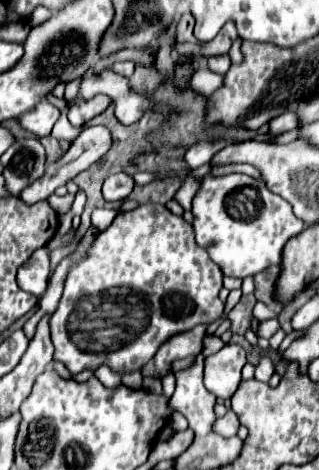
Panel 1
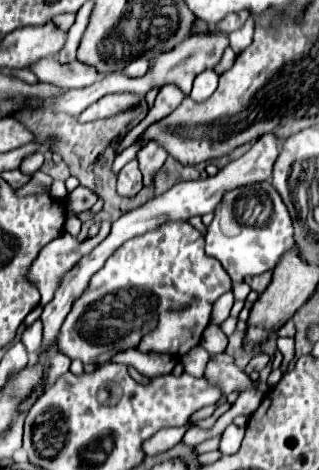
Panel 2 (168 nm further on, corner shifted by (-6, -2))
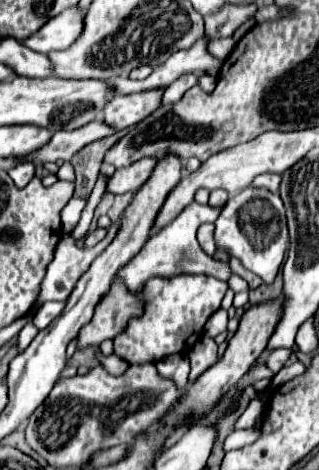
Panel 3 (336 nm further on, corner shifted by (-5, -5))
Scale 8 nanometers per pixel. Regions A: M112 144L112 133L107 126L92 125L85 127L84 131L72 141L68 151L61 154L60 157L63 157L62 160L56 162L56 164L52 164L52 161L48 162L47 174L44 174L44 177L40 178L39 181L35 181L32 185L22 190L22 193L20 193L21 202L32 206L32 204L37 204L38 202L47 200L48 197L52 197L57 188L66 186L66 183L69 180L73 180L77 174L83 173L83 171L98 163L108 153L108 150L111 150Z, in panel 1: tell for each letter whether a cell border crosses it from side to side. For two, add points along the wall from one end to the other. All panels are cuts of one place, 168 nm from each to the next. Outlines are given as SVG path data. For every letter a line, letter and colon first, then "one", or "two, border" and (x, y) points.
A: one

